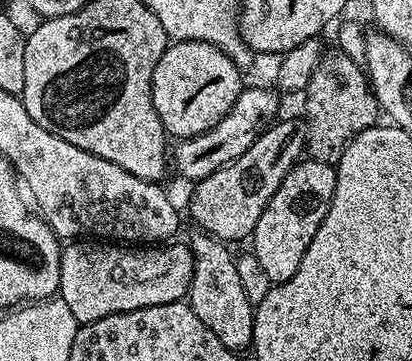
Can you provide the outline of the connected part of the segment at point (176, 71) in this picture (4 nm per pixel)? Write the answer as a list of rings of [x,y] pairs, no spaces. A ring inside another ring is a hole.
[[[174,41],[152,71],[152,105],[167,134],[174,139],[195,137],[220,123],[242,94],[243,70],[220,47],[207,41]]]

